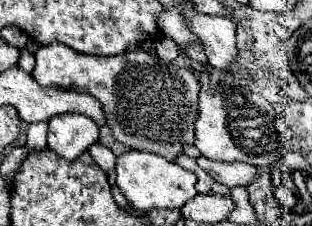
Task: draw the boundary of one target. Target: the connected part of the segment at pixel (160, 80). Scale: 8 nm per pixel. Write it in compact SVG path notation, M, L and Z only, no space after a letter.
M57 41L41 47L35 53L35 59L37 63L33 69L33 77L41 87L75 89L79 93L95 97L103 107L113 137L129 149L149 151L165 157L167 161L175 161L177 155L183 153L185 145L193 145L201 85L189 63L173 61L167 65L157 55L151 55L143 49L109 57L93 57L77 53Z

